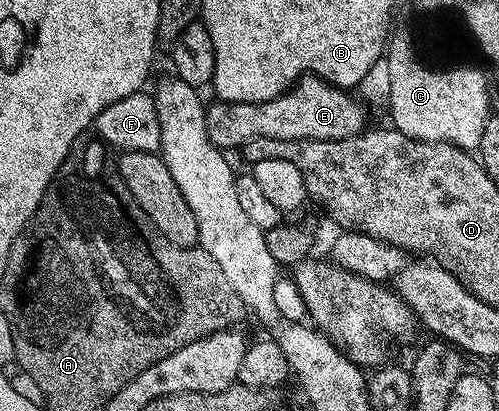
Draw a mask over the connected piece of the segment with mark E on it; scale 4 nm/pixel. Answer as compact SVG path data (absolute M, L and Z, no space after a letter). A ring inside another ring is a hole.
M312 75L300 78L296 84L275 99L255 103L214 100L212 104L205 111L207 135L215 148L222 151L240 150L241 146L251 139L284 141L347 139L357 136L366 128L366 106L352 92L339 89L336 85Z

